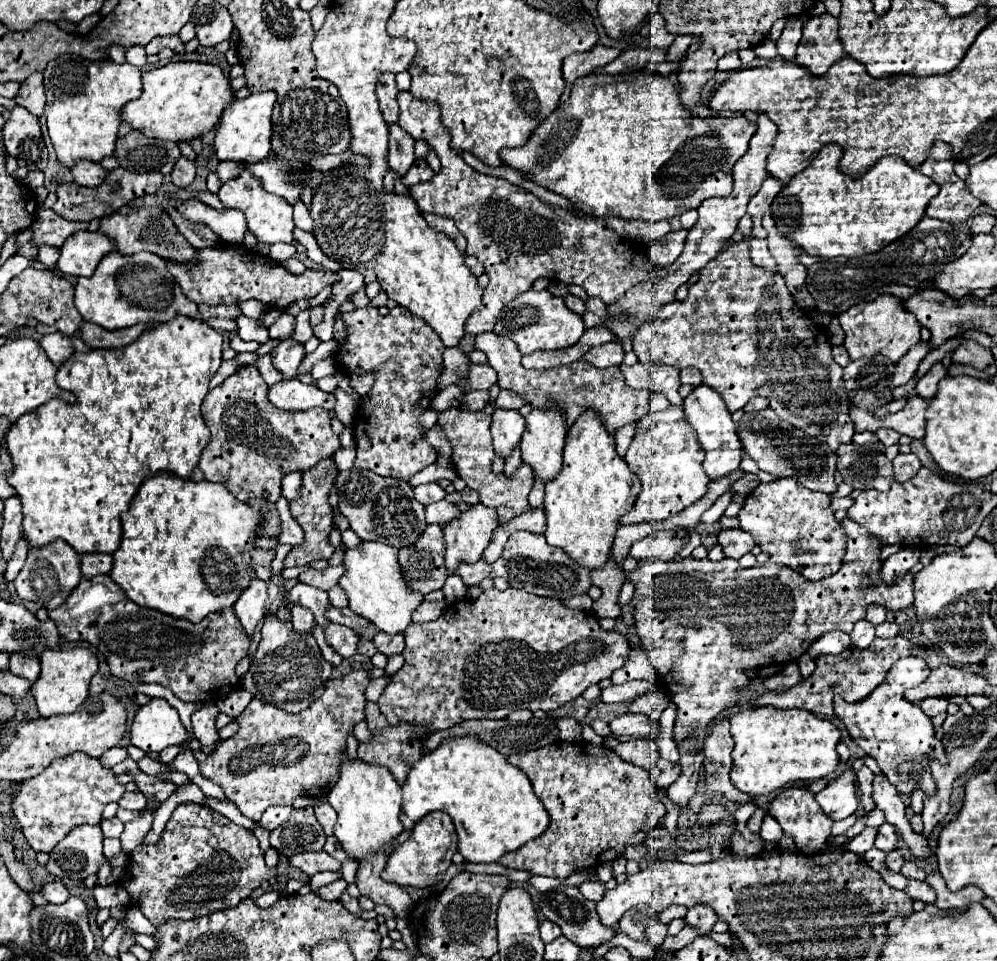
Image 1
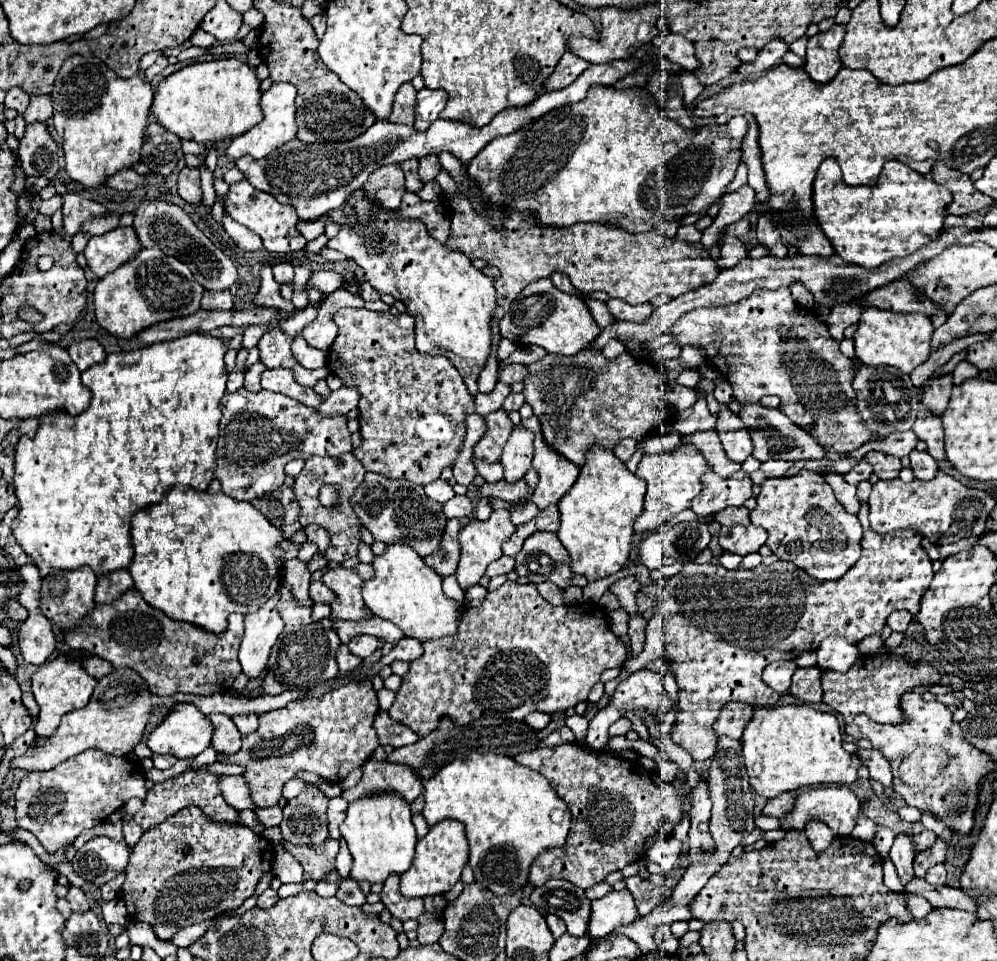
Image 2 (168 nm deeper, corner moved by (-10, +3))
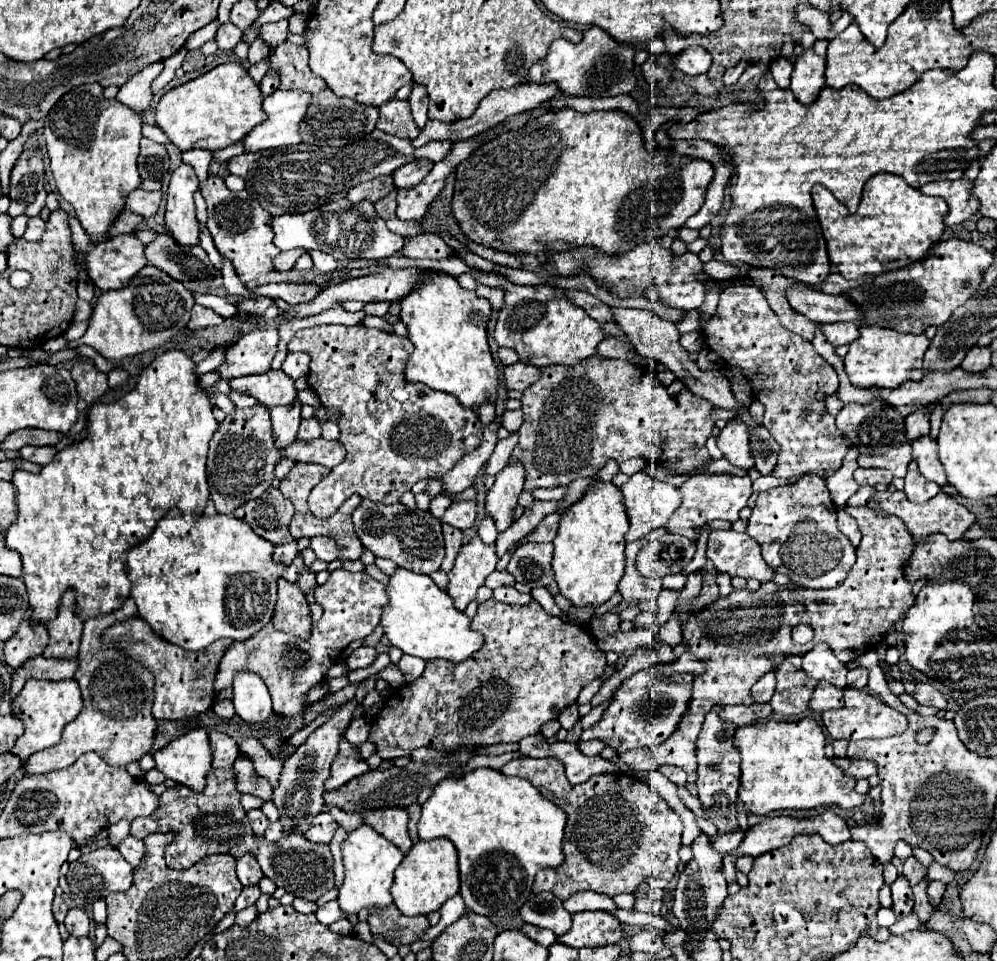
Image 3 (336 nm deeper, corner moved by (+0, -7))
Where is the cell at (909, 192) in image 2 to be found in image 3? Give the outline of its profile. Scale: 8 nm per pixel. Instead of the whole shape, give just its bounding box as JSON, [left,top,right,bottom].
[812,174,948,280]

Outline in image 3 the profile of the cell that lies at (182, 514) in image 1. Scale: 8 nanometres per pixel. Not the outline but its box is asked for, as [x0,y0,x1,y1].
[124,510,284,650]

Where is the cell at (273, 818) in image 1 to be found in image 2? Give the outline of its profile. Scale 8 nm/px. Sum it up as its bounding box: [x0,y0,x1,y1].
[258,806,282,826]

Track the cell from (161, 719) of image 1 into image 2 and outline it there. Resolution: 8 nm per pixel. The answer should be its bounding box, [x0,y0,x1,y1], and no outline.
[146,704,210,758]

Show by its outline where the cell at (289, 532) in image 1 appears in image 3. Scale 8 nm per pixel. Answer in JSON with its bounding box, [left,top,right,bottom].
[310,536,340,562]

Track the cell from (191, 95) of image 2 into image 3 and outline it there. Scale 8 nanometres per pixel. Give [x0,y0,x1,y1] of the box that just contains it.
[156,62,266,152]

